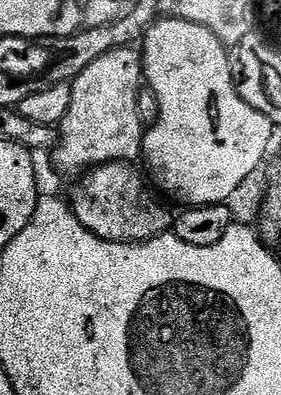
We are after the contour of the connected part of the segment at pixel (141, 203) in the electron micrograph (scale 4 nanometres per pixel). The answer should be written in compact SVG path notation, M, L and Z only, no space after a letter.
M107 162L86 171L76 181L80 182L71 190L69 205L93 236L110 242L147 242L172 229L173 214L147 191L148 183L145 178L143 183L135 168L129 162Z

